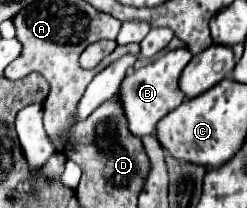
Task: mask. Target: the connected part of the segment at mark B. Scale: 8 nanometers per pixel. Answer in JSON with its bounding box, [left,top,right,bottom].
[120,48,192,136]

